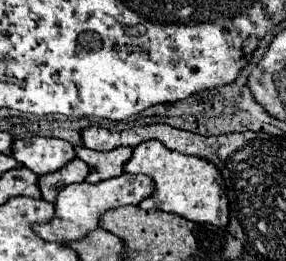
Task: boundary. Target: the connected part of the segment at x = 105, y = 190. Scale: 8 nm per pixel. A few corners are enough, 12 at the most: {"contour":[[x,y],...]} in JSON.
{"contour":[[131,173],[67,185],[53,219],[31,229],[53,243],[79,241],[107,209],[153,191]]}

